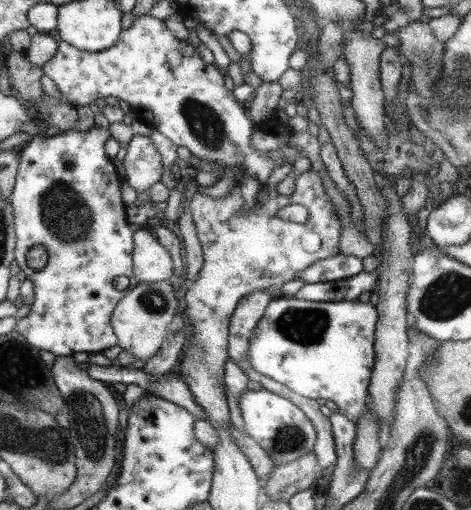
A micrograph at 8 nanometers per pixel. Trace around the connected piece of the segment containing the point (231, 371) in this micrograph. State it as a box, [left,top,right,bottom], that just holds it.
[223,358,247,430]

